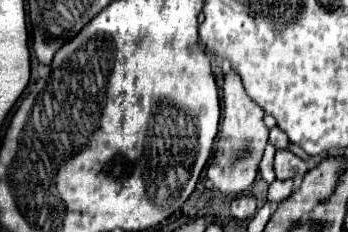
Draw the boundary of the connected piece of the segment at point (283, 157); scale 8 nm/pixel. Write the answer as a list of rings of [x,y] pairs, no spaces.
[[[276,150],[276,156],[274,156],[274,172],[276,172],[276,178],[278,180],[294,178],[296,174],[298,176],[304,176],[308,172],[308,164],[302,158],[298,158],[292,152],[288,152],[288,150]]]

